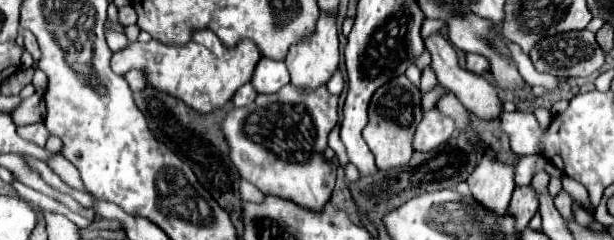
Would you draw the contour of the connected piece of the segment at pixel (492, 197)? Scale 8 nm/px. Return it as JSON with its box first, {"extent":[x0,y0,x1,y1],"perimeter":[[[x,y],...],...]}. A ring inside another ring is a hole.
{"extent":[468,155,514,213],"perimeter":[[[486,155],[468,177],[468,185],[474,199],[486,209],[504,213],[514,191],[514,169],[498,155]]]}

